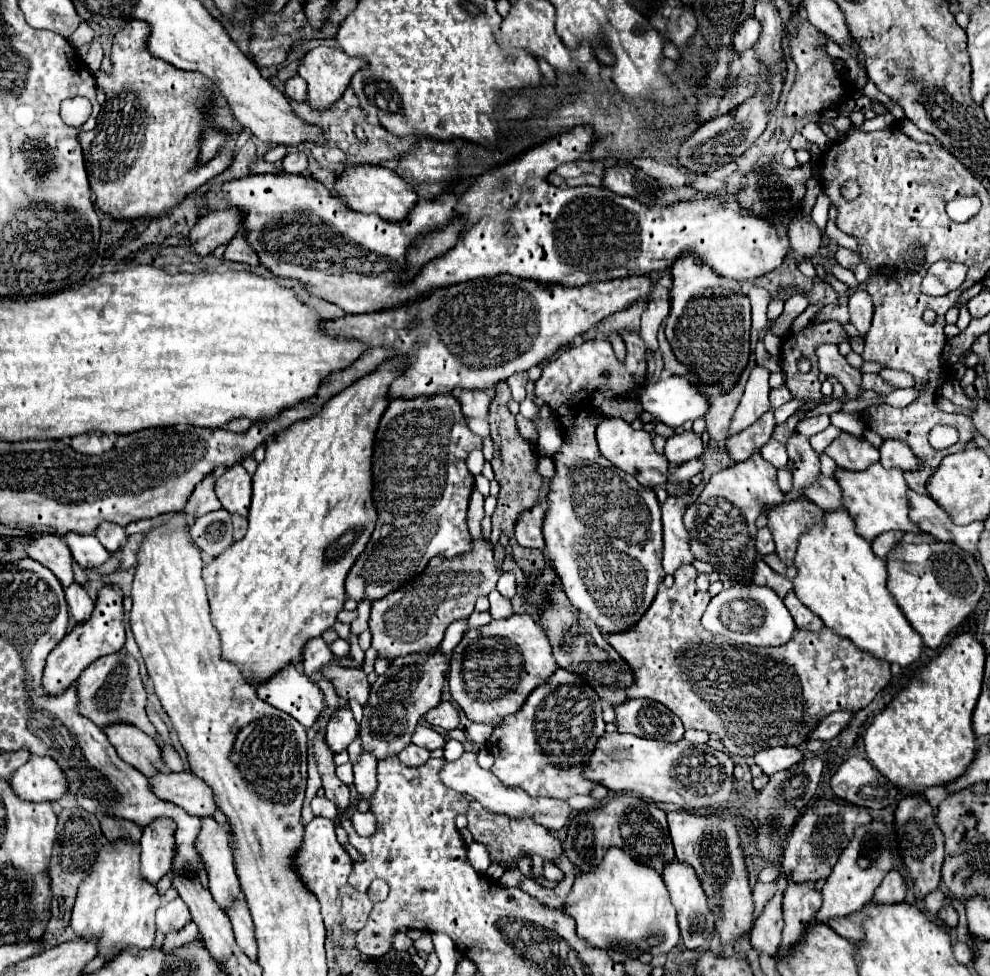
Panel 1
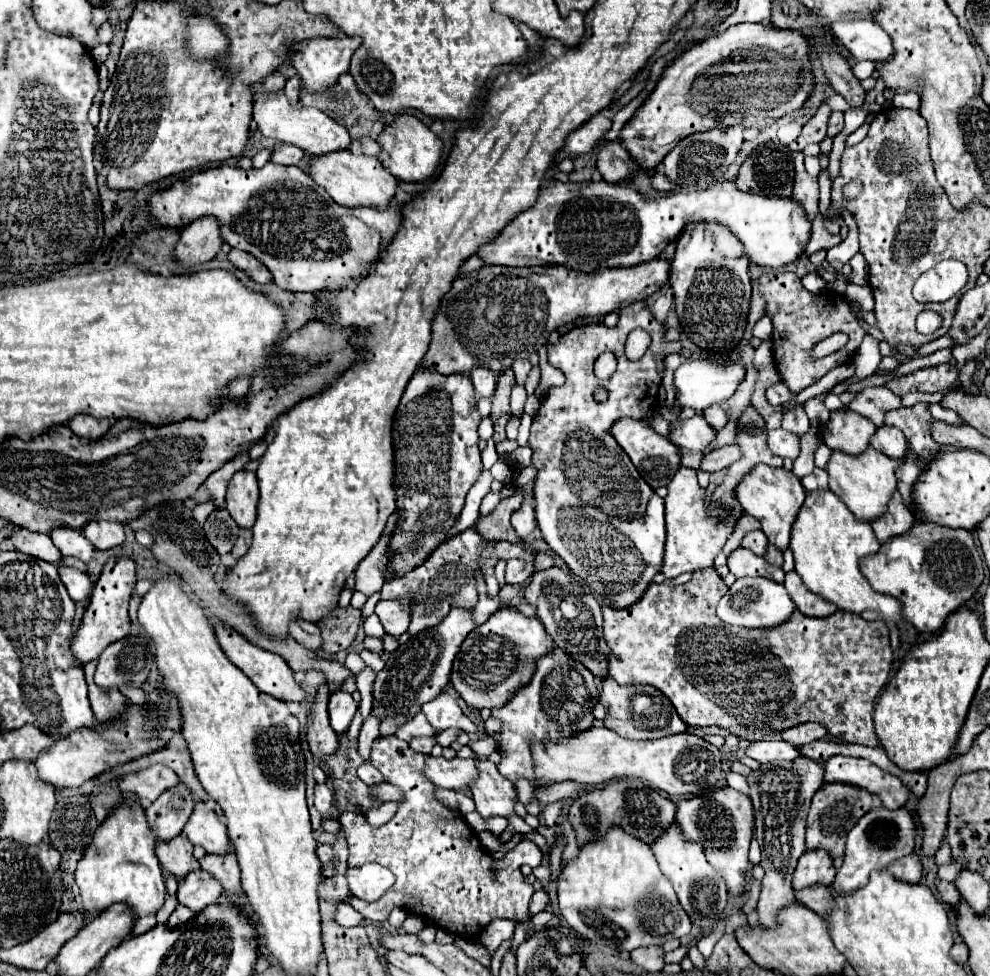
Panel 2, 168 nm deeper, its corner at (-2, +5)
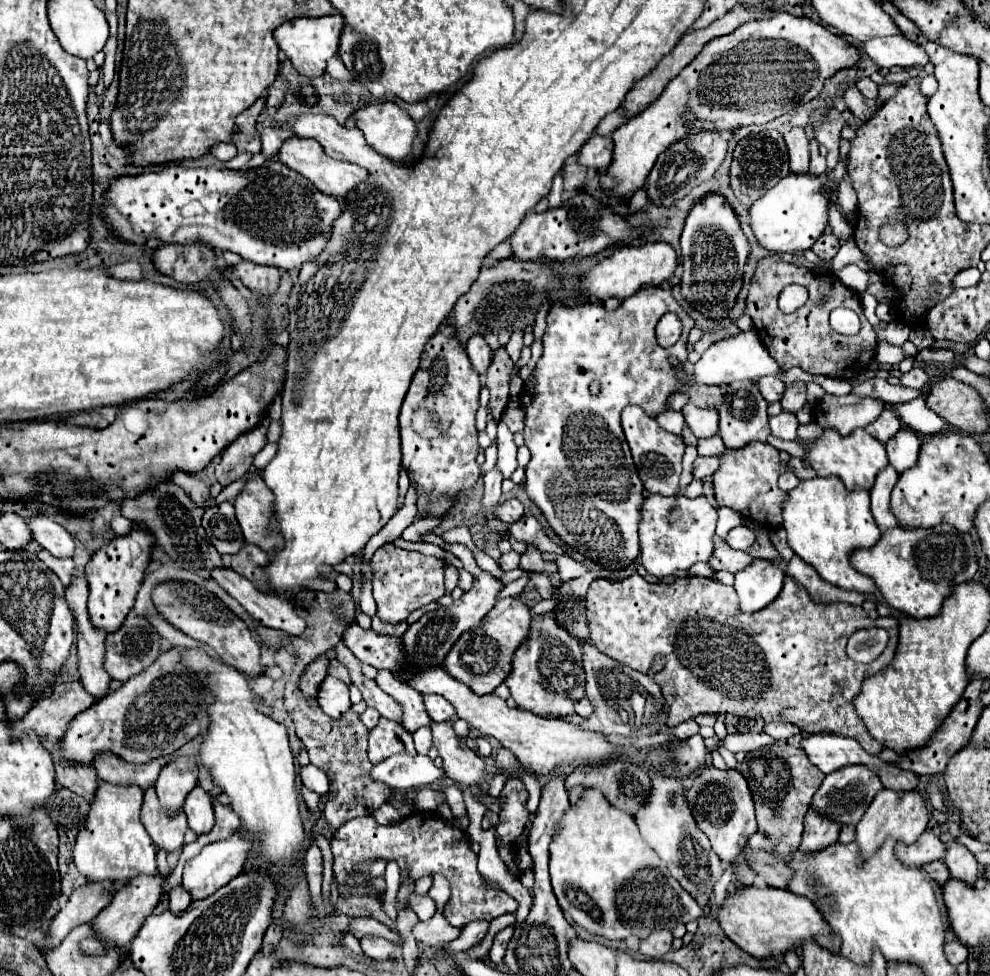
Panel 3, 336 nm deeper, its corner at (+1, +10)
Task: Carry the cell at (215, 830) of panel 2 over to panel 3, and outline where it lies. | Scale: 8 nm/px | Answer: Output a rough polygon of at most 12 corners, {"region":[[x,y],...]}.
{"region":[[197,785],[185,799],[189,827],[209,833],[215,815],[211,797]]}

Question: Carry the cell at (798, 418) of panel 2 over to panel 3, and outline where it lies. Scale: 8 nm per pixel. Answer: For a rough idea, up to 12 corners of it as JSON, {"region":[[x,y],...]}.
{"region":[[805,383],[785,387],[781,405],[797,413],[805,405]]}

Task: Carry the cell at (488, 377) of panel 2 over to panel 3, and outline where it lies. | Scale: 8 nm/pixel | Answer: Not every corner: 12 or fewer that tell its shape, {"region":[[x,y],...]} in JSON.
{"region":[[483,335],[467,341],[467,353],[473,367],[483,377],[493,351]]}

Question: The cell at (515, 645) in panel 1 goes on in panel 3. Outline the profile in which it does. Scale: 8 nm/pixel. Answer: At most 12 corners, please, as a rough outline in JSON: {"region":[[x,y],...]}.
{"region":[[501,599],[457,639],[443,669],[477,695],[509,675],[531,611]]}

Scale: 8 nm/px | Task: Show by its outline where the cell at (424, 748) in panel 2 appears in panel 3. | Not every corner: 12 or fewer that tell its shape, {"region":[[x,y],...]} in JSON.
{"region":[[429,727],[413,733],[417,753],[427,755],[431,749]]}

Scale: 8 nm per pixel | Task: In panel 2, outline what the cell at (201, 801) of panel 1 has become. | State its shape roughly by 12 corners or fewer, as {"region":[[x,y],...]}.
{"region":[[164,764],[126,774],[118,786],[146,802],[182,784]]}

